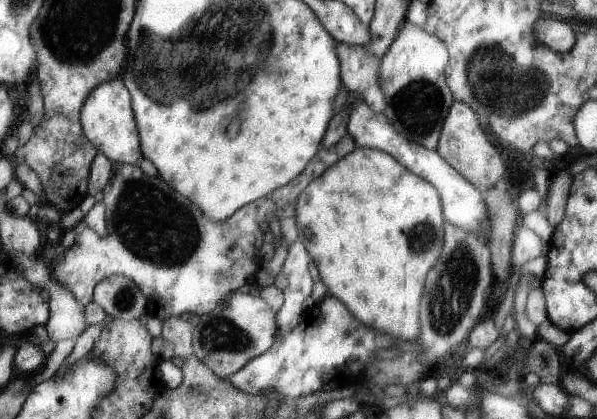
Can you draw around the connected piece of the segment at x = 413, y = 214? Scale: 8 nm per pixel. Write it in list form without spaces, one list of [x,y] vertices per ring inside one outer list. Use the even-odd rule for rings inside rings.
[[[357,146],[349,155],[342,157],[337,163],[328,167],[319,177],[311,181],[296,199],[294,217],[298,229],[298,240],[304,243],[312,261],[316,263],[321,281],[325,284],[327,291],[347,305],[347,309],[356,318],[359,318],[359,321],[375,331],[389,334],[393,339],[399,338],[403,339],[403,341],[418,342],[418,337],[422,331],[421,299],[422,293],[425,291],[426,275],[429,269],[433,267],[433,263],[437,261],[437,257],[441,253],[441,247],[443,247],[443,237],[445,237],[446,225],[445,219],[443,219],[444,211],[441,211],[439,194],[438,189],[433,187],[431,182],[408,170],[402,162],[399,162],[390,153],[380,149]]]

